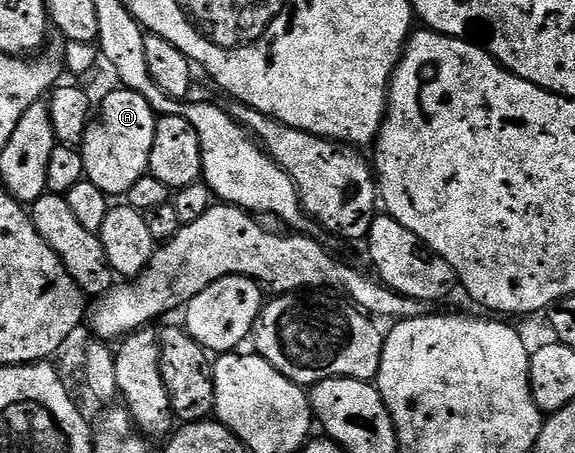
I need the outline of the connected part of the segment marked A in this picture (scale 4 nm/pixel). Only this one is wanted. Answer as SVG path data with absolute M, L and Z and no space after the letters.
M123 86L117 87L117 92L112 92L100 104L100 113L93 115L88 121L88 129L84 135L82 151L84 154L84 174L88 181L98 190L102 190L110 198L123 197L148 172L150 150L154 146L154 130L158 119L153 112L150 102L142 94L132 92Z

